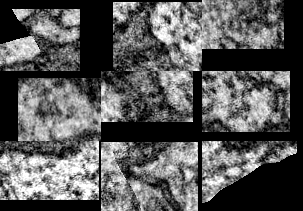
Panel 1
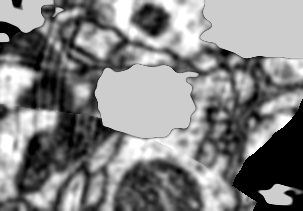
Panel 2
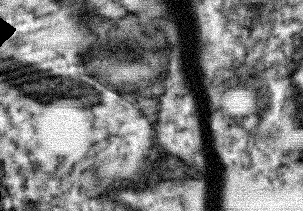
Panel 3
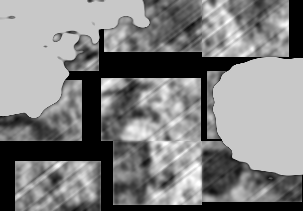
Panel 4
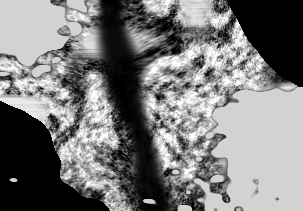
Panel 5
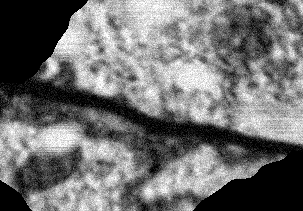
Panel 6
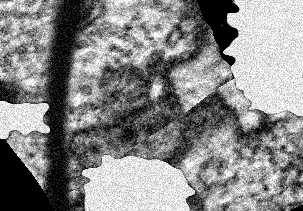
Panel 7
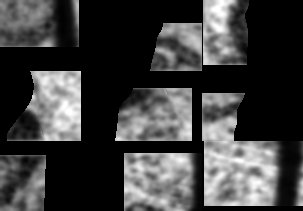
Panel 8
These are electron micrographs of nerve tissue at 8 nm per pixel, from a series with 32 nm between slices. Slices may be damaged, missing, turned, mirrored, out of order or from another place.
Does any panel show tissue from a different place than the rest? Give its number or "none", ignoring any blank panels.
2

